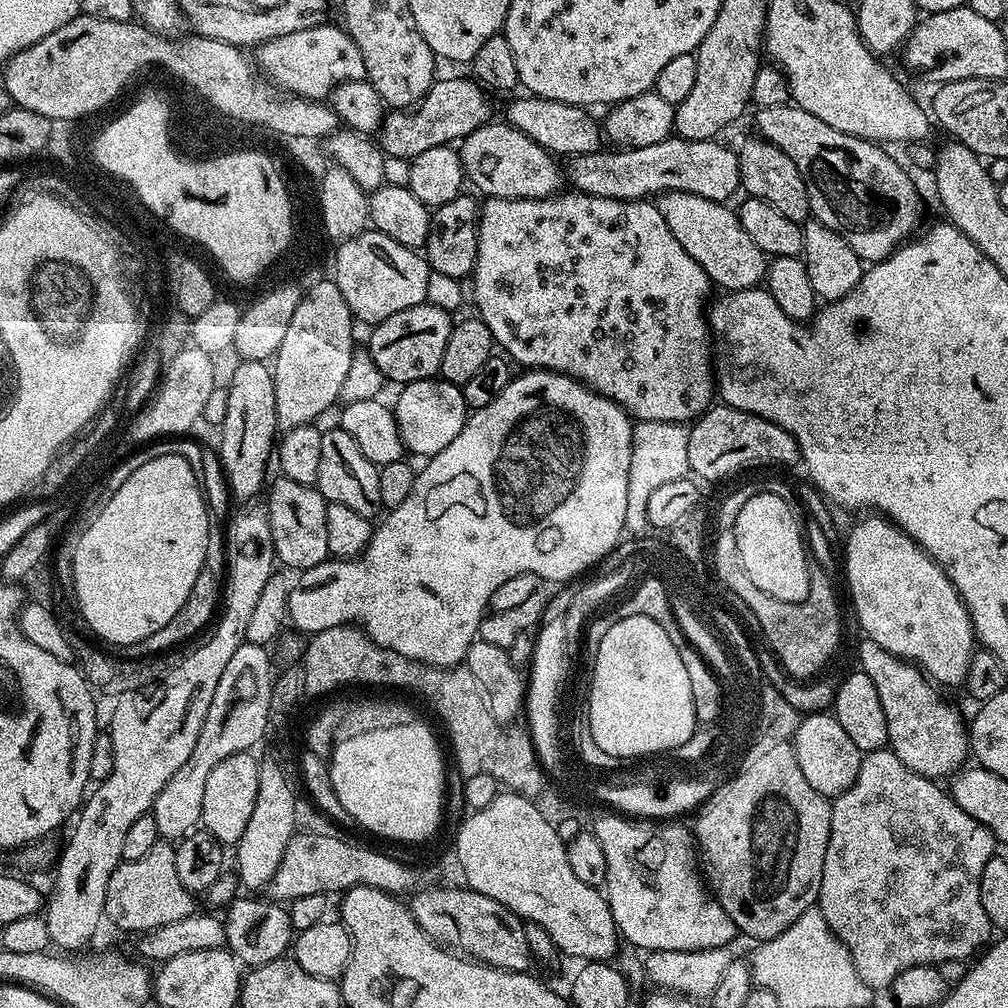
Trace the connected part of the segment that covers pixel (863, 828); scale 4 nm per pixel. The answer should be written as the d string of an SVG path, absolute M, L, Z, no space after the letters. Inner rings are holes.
M883 747L876 752L867 753L861 759L858 778L854 782L854 786L850 786L850 790L846 790L841 796L837 796L831 801L830 838L822 866L822 886L820 887L818 907L826 918L830 930L848 948L850 958L858 970L858 978L862 978L862 982L866 982L873 990L887 989L894 982L894 978L898 978L898 974L902 974L902 970L910 970L910 966L922 966L923 964L937 966L946 962L947 959L967 961L968 956L975 957L994 936L990 918L986 918L986 910L982 910L980 879L982 870L986 870L986 862L990 862L990 858L997 855L996 835L990 830L986 830L986 826L982 826L982 822L970 818L970 814L966 814L966 810L962 810L962 806L958 806L958 802L954 802L952 795L945 789L943 792L940 787L941 785L937 781L927 780L922 774L907 768L891 750Z

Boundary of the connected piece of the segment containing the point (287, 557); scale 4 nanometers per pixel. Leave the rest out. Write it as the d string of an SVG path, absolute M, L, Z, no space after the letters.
M283 475L270 488L271 484L267 489L266 511L277 561L285 569L303 570L318 566L323 560L329 559L326 546L326 510L329 503L324 495L311 484L294 482Z

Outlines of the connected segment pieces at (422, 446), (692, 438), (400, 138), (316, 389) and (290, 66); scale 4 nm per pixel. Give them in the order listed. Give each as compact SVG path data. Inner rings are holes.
M433 378L430 380L419 380L413 384L405 384L399 389L394 403L396 413L396 433L399 434L405 449L416 456L431 458L458 434L462 434L462 426L468 421L470 409L464 400L464 390L461 385L451 384L449 380L443 378Z
M725 404L709 407L695 423L688 428L686 458L689 469L701 481L722 480L734 472L752 464L774 462L782 466L796 465L800 460L800 448L794 437L782 430L776 423L770 423L763 416L752 415L748 411Z
M437 79L411 110L389 111L378 129L378 143L385 157L411 162L418 154L426 154L426 150L455 145L489 123L493 119L492 104L484 97L485 89L475 79L467 79Z
M331 280L321 284L313 283L306 295L301 296L294 310L294 318L290 318L290 327L282 337L282 346L278 346L276 355L271 361L274 378L274 402L276 403L276 423L281 429L297 428L303 424L319 421L319 416L340 400L342 382L346 382L346 374L352 365L354 347L352 348L352 324L354 317L350 306L346 306L346 298L342 298L342 290Z
M325 22L286 34L282 38L265 40L259 45L260 60L268 68L284 68L285 93L304 96L307 100L323 101L331 97L332 89L347 80L362 80L366 77L366 66L362 54L351 36L343 27L335 28L331 22Z

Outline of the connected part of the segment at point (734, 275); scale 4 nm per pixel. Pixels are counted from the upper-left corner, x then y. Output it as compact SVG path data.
M662 192L654 203L658 214L666 218L674 238L682 242L682 250L706 270L713 285L721 284L724 290L737 292L757 287L765 279L769 265L766 253L742 230L739 215L733 209L731 212L727 203L685 192Z

